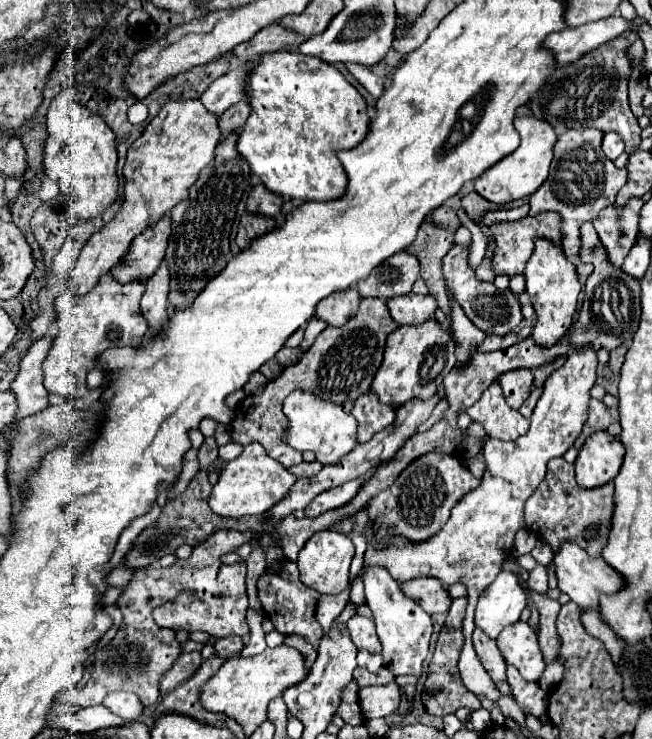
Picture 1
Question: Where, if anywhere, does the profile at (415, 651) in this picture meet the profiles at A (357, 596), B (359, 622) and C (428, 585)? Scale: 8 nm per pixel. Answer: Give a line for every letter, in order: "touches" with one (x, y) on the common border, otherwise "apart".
A: touches (363, 586)
B: touches (377, 635)
C: touches (414, 601)

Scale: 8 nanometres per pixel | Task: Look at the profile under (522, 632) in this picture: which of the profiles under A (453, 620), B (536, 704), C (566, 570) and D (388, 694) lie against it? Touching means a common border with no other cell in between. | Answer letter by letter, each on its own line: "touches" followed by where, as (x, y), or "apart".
A: apart
B: touches (521, 674)
C: apart
D: apart

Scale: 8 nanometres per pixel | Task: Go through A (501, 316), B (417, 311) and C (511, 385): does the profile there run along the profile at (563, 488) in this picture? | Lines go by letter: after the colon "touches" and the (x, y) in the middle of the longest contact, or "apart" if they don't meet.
A: apart
B: apart
C: apart

